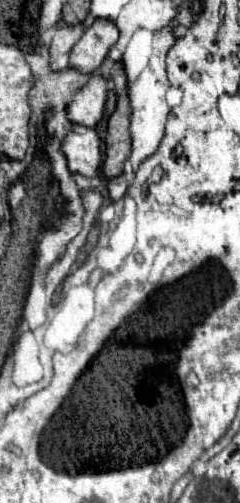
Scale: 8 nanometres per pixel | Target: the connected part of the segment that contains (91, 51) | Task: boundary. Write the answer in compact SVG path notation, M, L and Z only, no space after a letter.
M95 20L73 46L69 66L81 74L91 74L105 60L109 48L115 44L119 30L109 20Z

